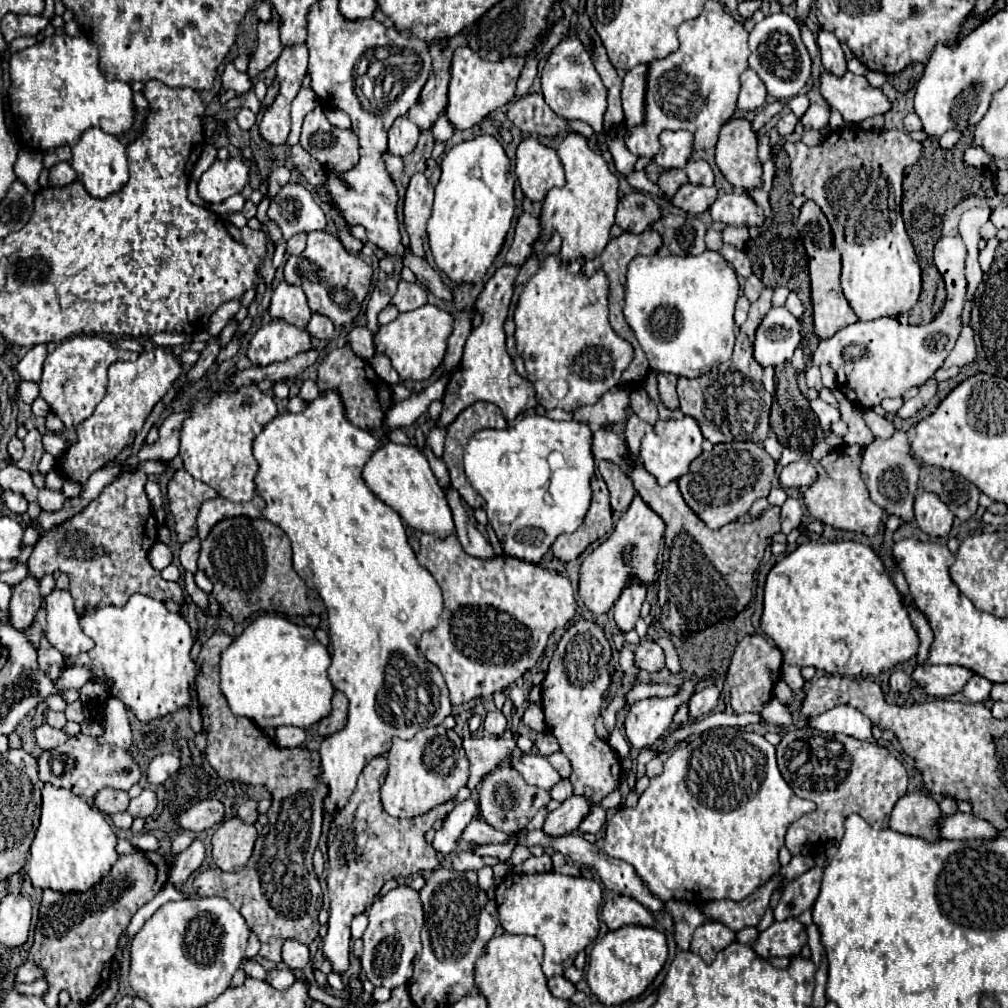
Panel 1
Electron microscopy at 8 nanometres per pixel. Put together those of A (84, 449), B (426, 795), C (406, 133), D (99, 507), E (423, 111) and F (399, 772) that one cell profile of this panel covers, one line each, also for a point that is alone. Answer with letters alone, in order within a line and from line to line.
A
B F
C
D
E

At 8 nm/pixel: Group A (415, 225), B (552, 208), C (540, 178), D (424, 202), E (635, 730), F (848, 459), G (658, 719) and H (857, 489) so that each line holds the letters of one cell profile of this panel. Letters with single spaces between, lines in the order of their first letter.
A D
B
C
E G
F H

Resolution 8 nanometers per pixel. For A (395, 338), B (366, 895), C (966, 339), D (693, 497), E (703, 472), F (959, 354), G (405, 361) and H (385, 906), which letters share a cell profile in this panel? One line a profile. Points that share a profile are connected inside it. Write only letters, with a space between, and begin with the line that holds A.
A G
B
C F
D E
H

